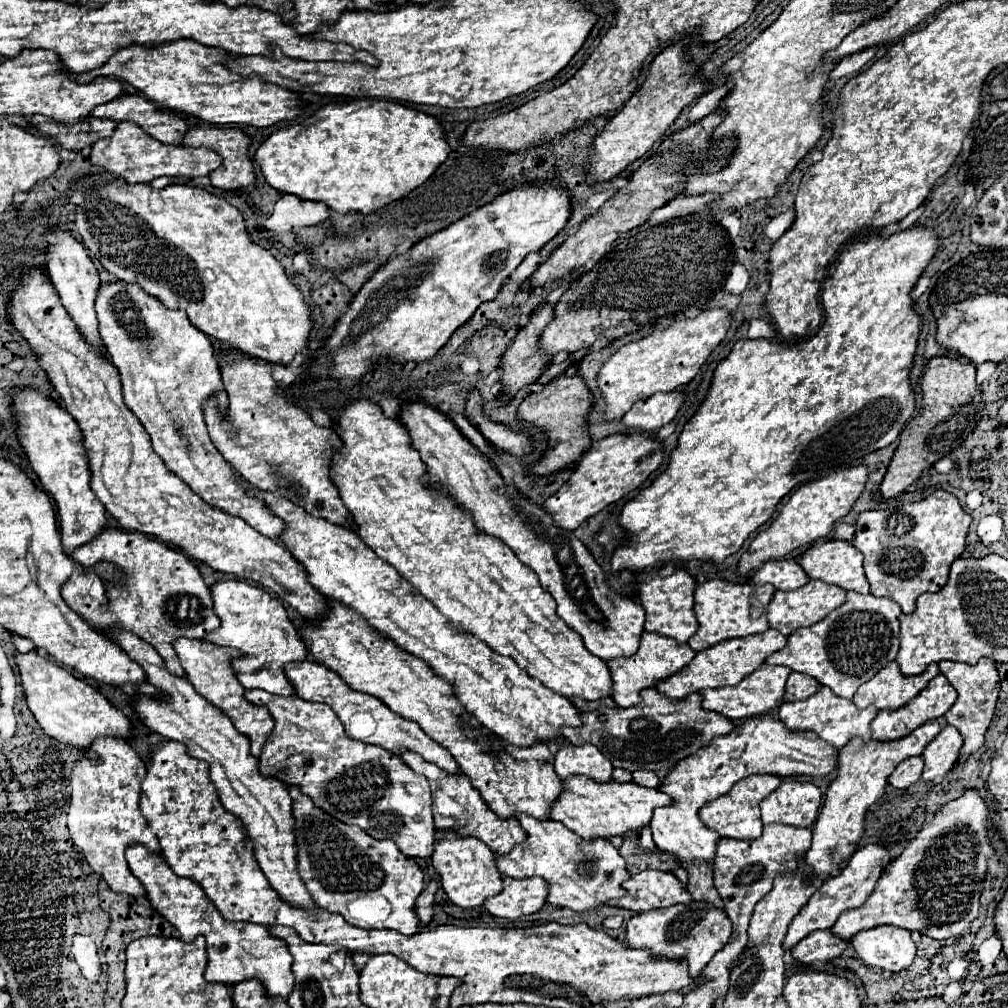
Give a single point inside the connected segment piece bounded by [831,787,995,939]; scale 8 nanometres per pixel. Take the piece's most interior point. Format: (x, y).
(933, 887)

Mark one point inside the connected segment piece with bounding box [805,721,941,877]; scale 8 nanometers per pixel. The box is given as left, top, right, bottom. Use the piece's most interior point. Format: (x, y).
(863, 770)

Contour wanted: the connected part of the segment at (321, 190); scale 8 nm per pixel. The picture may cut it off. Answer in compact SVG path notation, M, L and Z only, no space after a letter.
M355 99L347 103L323 105L297 125L277 129L257 147L255 161L261 167L265 181L281 193L323 201L337 213L371 213L405 197L411 189L425 183L447 159L447 155L449 145L445 143L441 125L435 117L387 99Z

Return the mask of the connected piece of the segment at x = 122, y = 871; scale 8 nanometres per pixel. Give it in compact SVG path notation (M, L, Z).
M101 737L101 741L93 741L89 753L77 761L71 775L69 833L91 869L99 873L115 893L127 893L129 897L145 897L145 889L129 871L125 849L143 845L159 853L159 841L139 809L139 793L145 775L145 763L121 737Z

